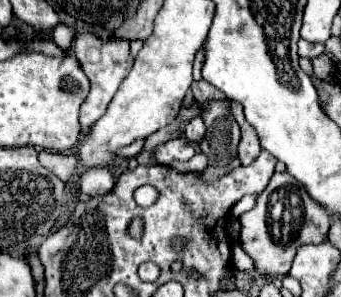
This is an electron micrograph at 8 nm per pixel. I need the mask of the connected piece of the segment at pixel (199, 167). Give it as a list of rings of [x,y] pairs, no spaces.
[[[197,153],[189,161],[175,161],[168,165],[180,172],[203,171],[208,165],[208,158],[202,153]]]

